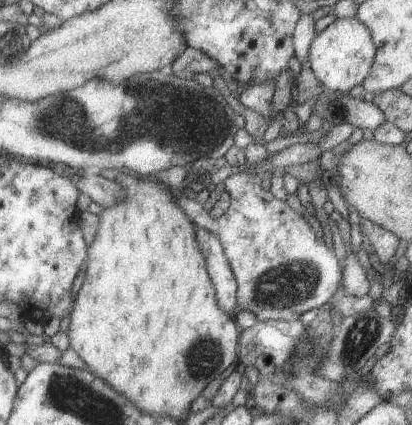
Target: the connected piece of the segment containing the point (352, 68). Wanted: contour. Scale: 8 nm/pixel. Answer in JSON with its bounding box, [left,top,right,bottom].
[307,17,375,92]

